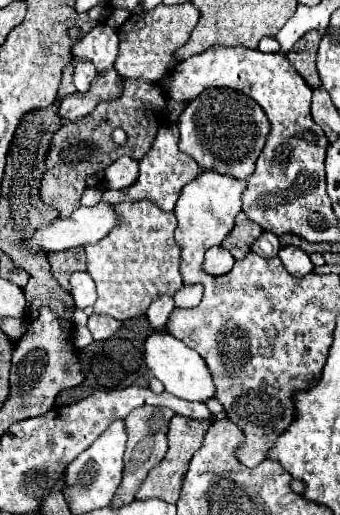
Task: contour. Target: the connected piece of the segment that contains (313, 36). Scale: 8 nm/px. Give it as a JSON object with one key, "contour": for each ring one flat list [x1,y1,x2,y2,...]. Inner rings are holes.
{"contour":[[308,31,306,35,302,35,296,45,292,47,292,51,286,53,286,59,294,65,294,69,302,75,302,79,316,89,320,85,320,77,316,71,316,51,318,51,318,43,320,43,322,35,318,31]]}

